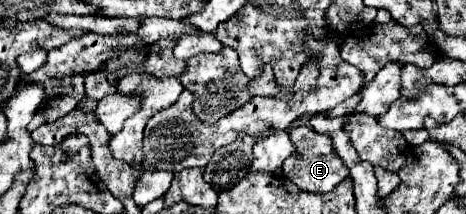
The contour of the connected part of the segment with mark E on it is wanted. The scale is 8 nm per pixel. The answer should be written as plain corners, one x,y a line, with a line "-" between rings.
301,125
291,127
289,137
295,145
295,153
283,163
283,175
299,189
309,193
329,193
347,177
347,165
343,165
341,157
331,149
331,139
327,135
319,135
311,127

